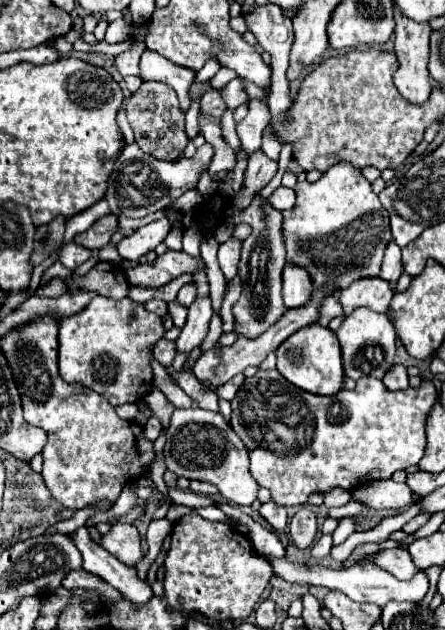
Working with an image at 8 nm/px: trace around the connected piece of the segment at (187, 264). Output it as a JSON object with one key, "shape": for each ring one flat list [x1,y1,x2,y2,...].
{"shape":[[169,249,167,253,157,257,155,263,125,267,125,277,133,287,155,289,167,285,181,273,195,273,199,269,205,271,205,261,201,257,191,257,185,251]]}

